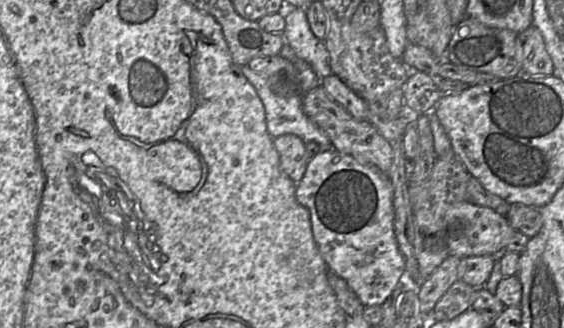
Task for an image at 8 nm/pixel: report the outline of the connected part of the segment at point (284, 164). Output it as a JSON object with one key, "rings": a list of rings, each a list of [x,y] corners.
{"rings":[[[283,134],[273,139],[280,158],[280,167],[296,184],[302,179],[308,165],[303,140],[294,134]]]}

